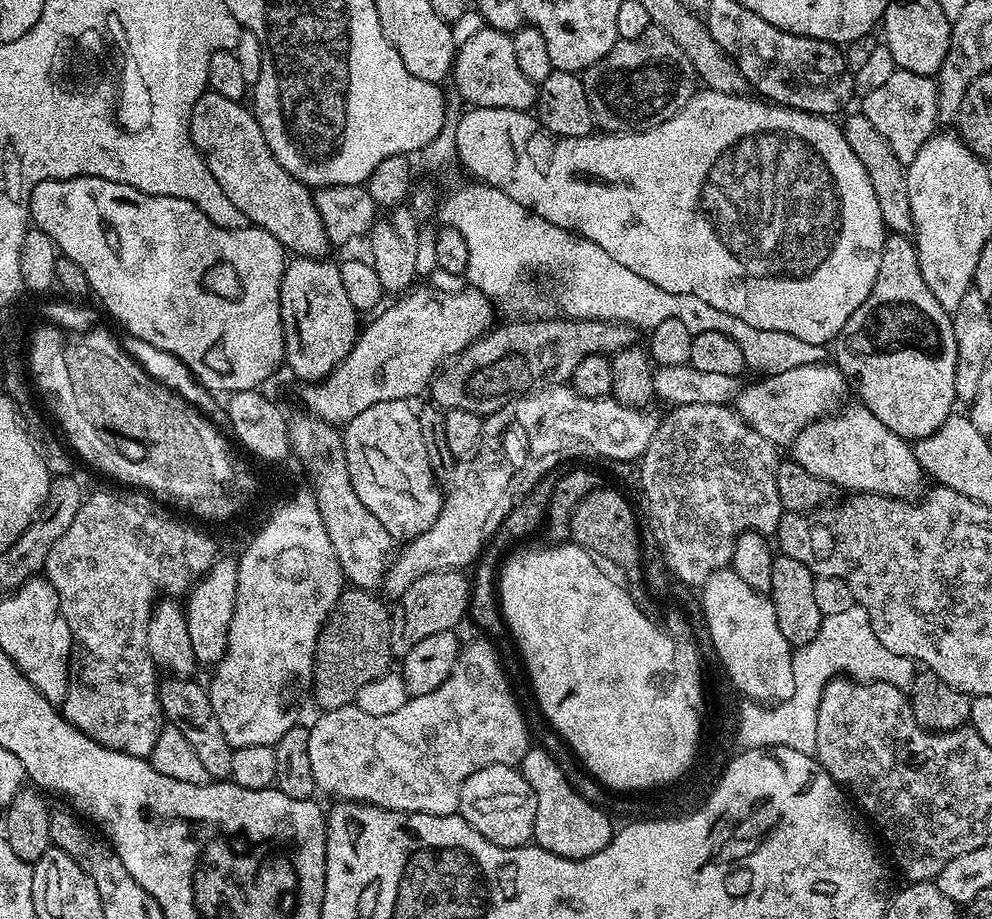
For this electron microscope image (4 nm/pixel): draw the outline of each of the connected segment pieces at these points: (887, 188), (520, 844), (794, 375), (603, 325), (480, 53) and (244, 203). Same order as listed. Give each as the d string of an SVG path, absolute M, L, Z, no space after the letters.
M862 114L852 116L848 121L843 121L844 137L850 142L850 150L858 154L858 162L866 166L866 174L870 178L870 186L874 186L874 194L878 194L879 209L882 210L882 218L885 227L893 234L909 237L915 233L913 215L910 214L910 198L908 194L908 173L906 165L894 158L894 150L886 146L886 138L874 130L870 118Z
M495 764L486 766L470 778L466 778L460 787L460 807L458 815L482 838L494 842L503 848L523 848L534 837L534 818L538 814L538 802L530 782L520 773L519 767L511 768Z
M832 362L808 363L791 370L769 373L757 380L760 381L745 385L739 391L734 399L734 408L752 429L777 446L791 445L806 425L835 413L848 391L848 381Z
M516 320L513 324L493 327L475 340L469 348L452 357L432 378L431 403L441 410L455 410L487 418L491 412L502 409L514 396L523 397L525 392L533 391L534 386L544 381L568 382L574 374L574 366L587 356L603 356L621 352L623 348L633 347L637 329L631 324L615 320Z
M480 26L477 32L459 41L456 59L452 61L450 84L456 87L465 105L473 108L505 108L528 112L537 103L537 85L519 69L512 36L497 28Z
M205 90L192 107L188 133L193 142L220 140L220 148L203 149L204 161L210 174L214 174L219 195L227 198L229 205L252 223L249 225L269 233L293 255L321 259L328 254L328 235L313 193L270 154L270 146L266 146L255 115L241 101Z

